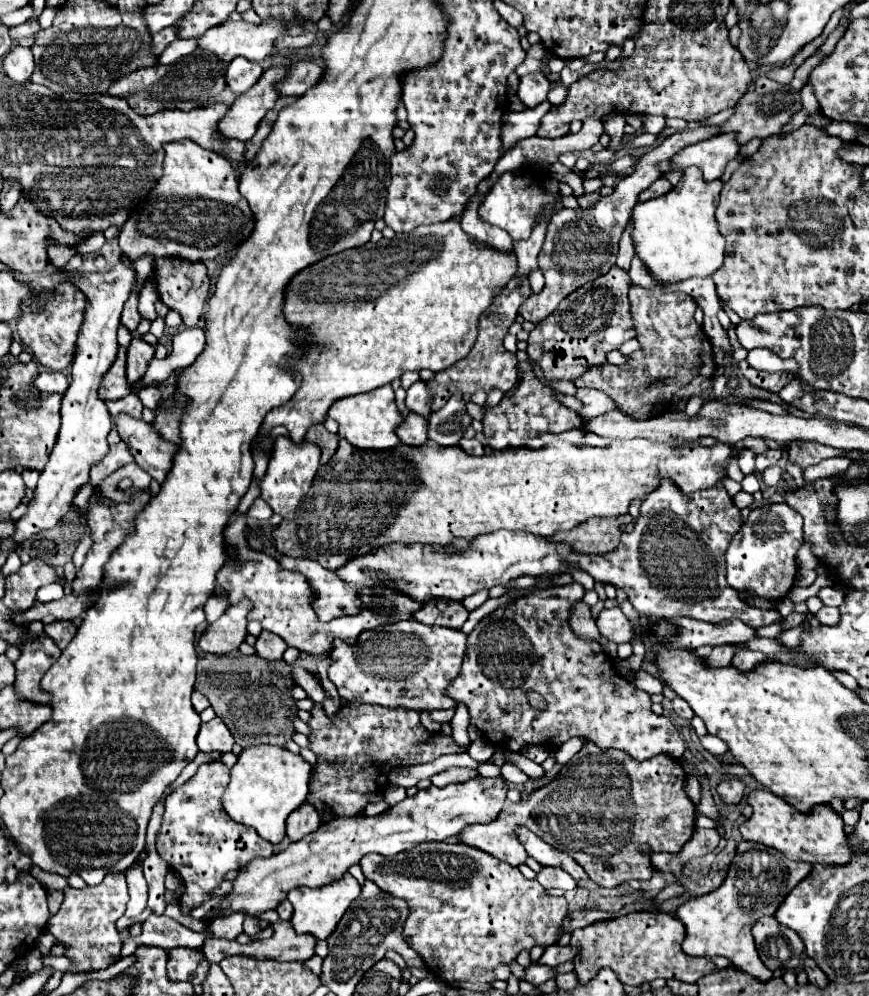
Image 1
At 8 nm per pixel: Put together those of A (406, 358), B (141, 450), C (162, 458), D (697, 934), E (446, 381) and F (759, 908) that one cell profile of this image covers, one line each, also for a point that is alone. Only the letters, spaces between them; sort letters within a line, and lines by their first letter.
A
B C
D F
E

